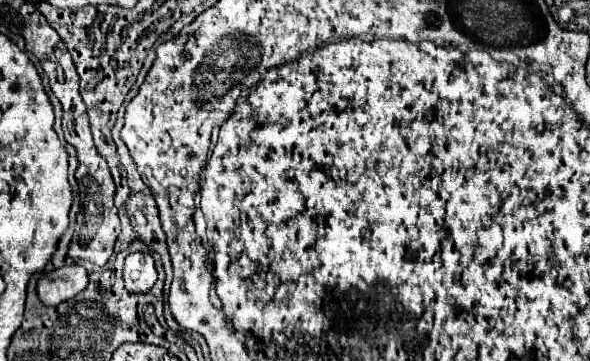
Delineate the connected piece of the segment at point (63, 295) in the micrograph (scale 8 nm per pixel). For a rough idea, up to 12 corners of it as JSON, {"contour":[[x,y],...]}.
{"contour":[[80,263],[38,279],[38,297],[54,307],[88,285]]}

